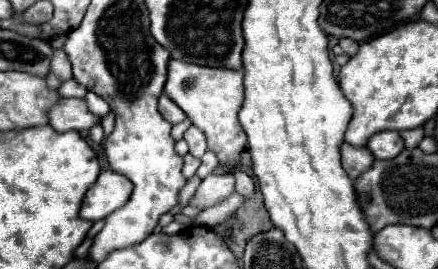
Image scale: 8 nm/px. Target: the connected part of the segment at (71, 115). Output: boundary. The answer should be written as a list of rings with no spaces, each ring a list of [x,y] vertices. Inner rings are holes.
[[[60,98],[48,114],[48,124],[58,132],[68,130],[90,130],[90,126],[98,124],[100,120],[88,112],[88,106],[82,98]]]

